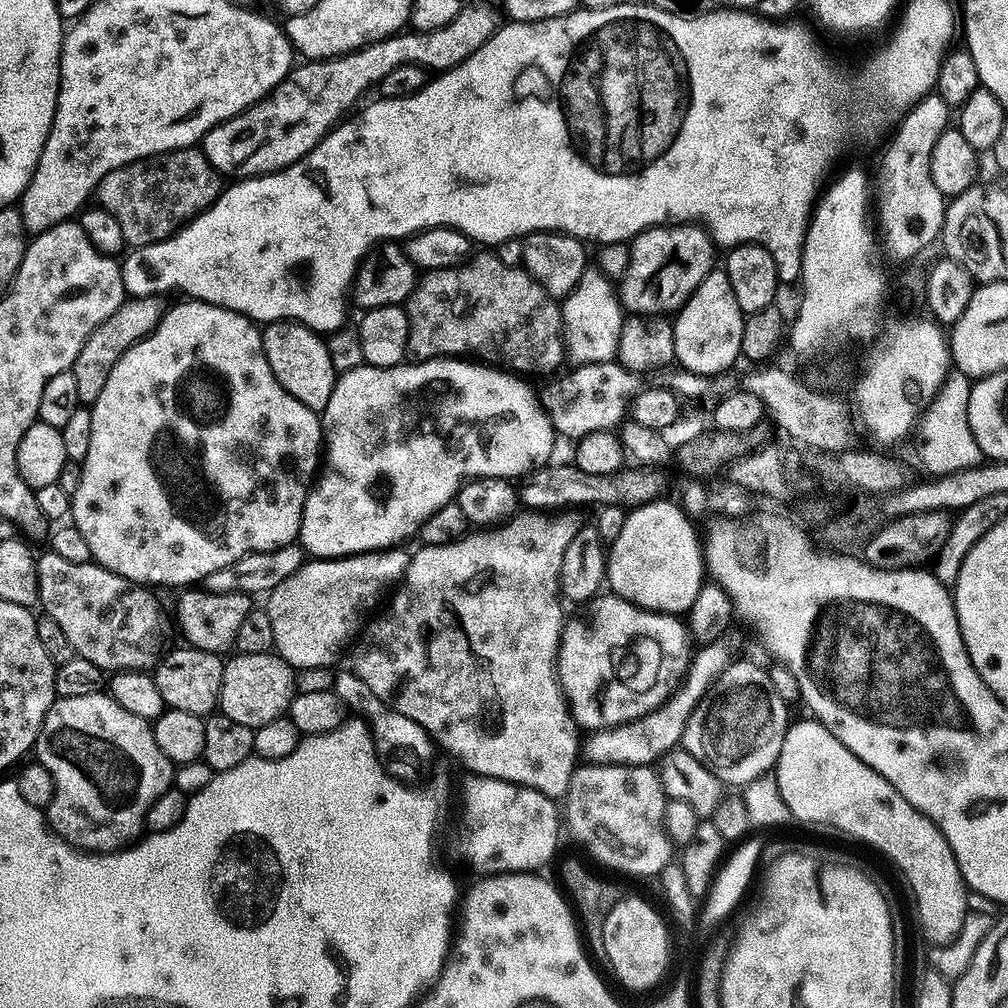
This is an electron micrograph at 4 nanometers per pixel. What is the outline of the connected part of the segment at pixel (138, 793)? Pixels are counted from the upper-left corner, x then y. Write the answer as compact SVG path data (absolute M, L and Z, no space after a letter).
M104 690L53 700L40 727L34 756L54 778L54 794L46 809L48 827L73 848L89 854L118 852L135 845L145 831L150 806L174 784L174 765L162 754L153 725L122 710Z

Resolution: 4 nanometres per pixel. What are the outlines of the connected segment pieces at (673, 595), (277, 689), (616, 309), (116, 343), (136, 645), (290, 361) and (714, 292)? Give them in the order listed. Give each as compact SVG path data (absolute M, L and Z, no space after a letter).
M654 499L648 504L633 507L634 510L628 512L626 526L622 526L618 538L614 538L606 552L606 580L610 588L612 584L611 591L615 595L640 608L647 608L650 612L684 614L692 608L694 598L698 598L698 590L706 580L702 540L701 537L696 537L696 532L692 529L693 521L679 503L672 501L671 504L664 499Z
M263 652L262 654L246 654L245 656L236 654L233 655L233 657L232 661L229 659L224 665L224 673L222 674L222 690L220 691L220 702L218 705L219 711L223 713L223 715L234 718L236 722L242 722L254 730L260 728L266 722L270 722L274 718L285 715L288 711L288 705L292 703L294 695L294 669L292 669L291 666L288 665L288 663L285 662L285 660L278 654L273 654L272 652Z
M589 266L574 291L563 297L560 304L562 339L569 361L577 365L607 364L616 360L618 338L626 319L617 289L613 281L600 273L600 269Z
M159 295L125 299L124 303L118 306L118 310L114 310L114 314L110 314L110 318L106 318L106 322L94 329L90 338L86 338L78 358L70 369L78 385L81 405L90 406L95 402L98 394L102 394L102 386L106 386L106 378L114 362L118 362L118 358L122 358L122 354L130 350L130 346L134 346L156 329L166 311L166 304L161 300L163 299Z
M51 550L45 551L45 556L41 555L37 559L36 573L40 587L39 607L43 615L58 622L59 628L66 633L66 638L70 638L70 646L77 657L88 659L108 674L148 672L164 659L169 647L168 620L164 617L163 606L152 593L155 591L149 590L143 584L134 584L95 562L66 562L66 558L58 558L58 554Z
M277 320L269 323L263 329L262 335L266 362L270 362L274 378L278 378L278 382L282 382L284 389L294 394L294 398L298 398L302 406L317 414L323 413L338 379L334 362L330 362L325 337L319 332L313 332L304 324L297 324L295 320Z
M713 270L690 294L690 298L675 313L674 330L675 363L685 372L705 378L724 372L735 360L741 359L742 326L746 313L738 306L730 278L722 270Z

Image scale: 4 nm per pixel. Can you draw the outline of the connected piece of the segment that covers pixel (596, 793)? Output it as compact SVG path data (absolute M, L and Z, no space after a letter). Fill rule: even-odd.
M585 763L572 773L570 786L562 797L562 824L567 835L569 832L598 863L616 872L625 872L628 876L656 878L667 869L674 856L674 846L664 832L665 803L664 787L660 784L655 767L643 764Z

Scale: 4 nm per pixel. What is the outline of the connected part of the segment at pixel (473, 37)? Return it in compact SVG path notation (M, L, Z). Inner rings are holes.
M465 3L458 18L442 26L442 30L404 30L385 40L366 44L346 56L313 60L304 62L301 68L300 65L293 67L277 88L272 89L257 104L250 105L247 112L239 112L204 135L204 157L224 178L251 178L278 172L289 164L295 164L303 160L336 127L345 115L343 112L371 84L373 87L379 80L386 78L394 66L421 64L429 70L447 70L474 54L474 50L478 50L500 27L502 16L497 12L488 4Z

